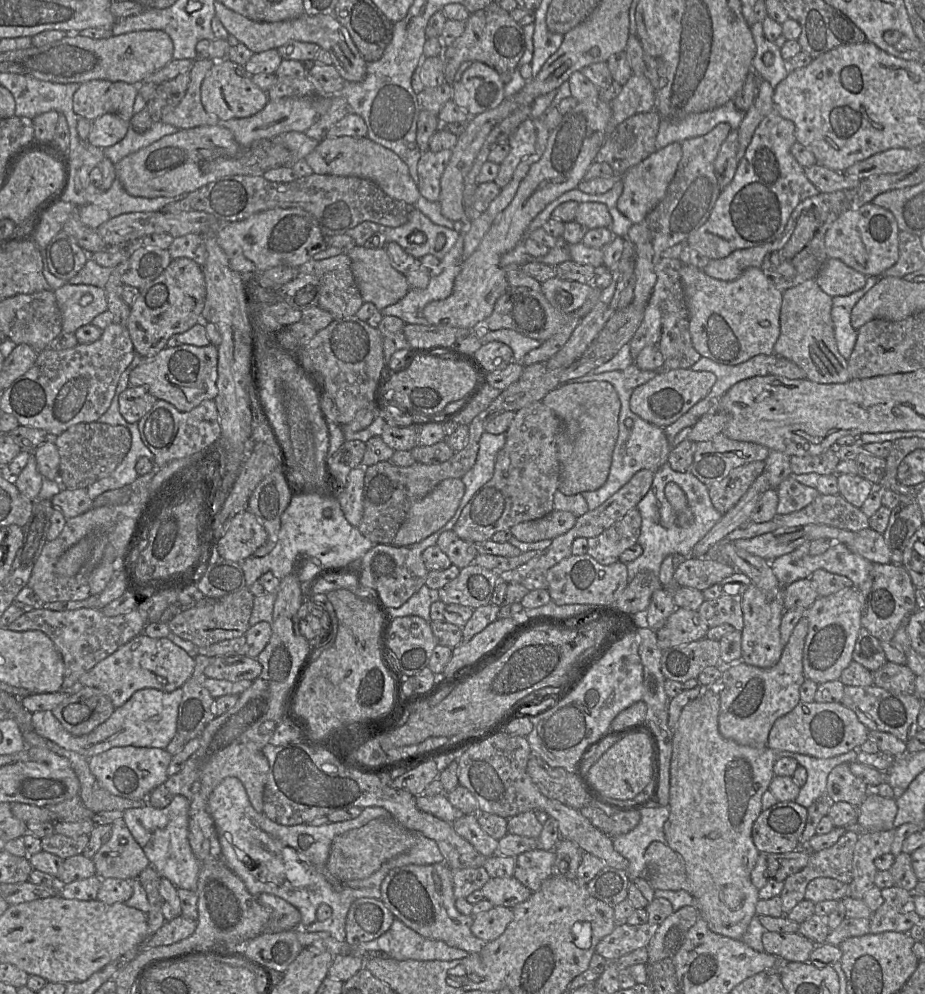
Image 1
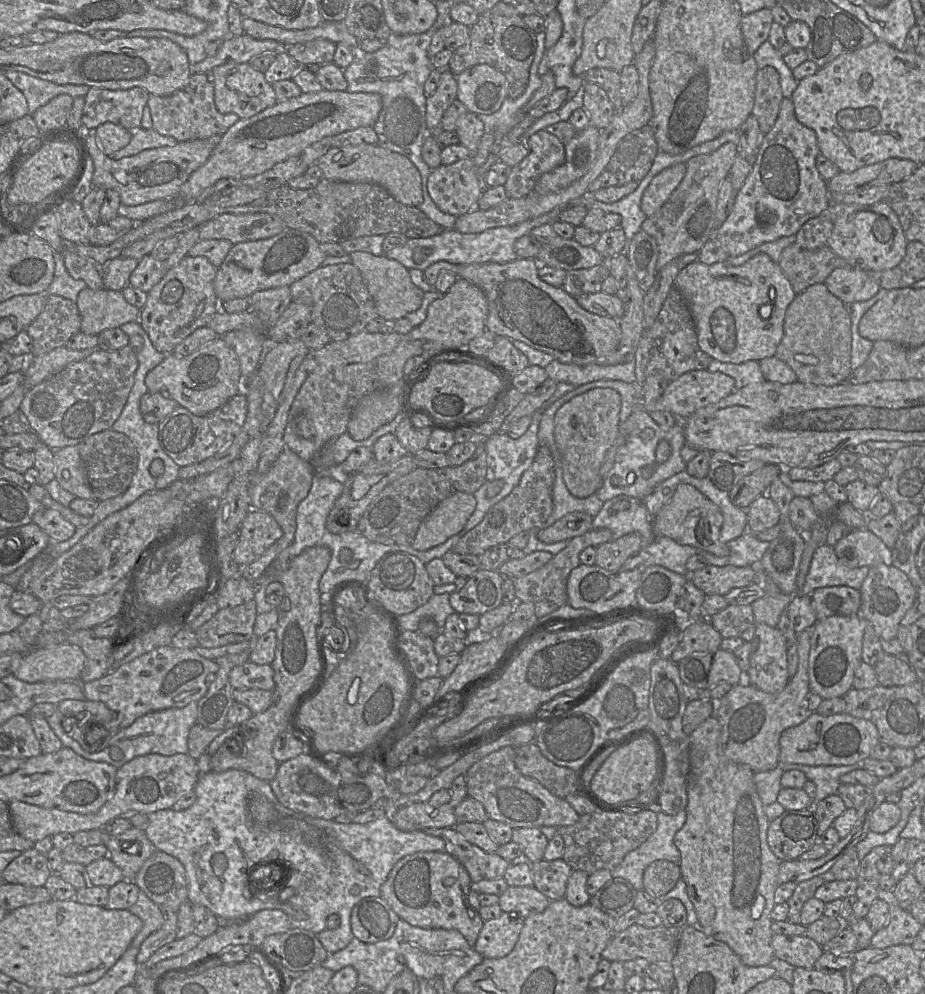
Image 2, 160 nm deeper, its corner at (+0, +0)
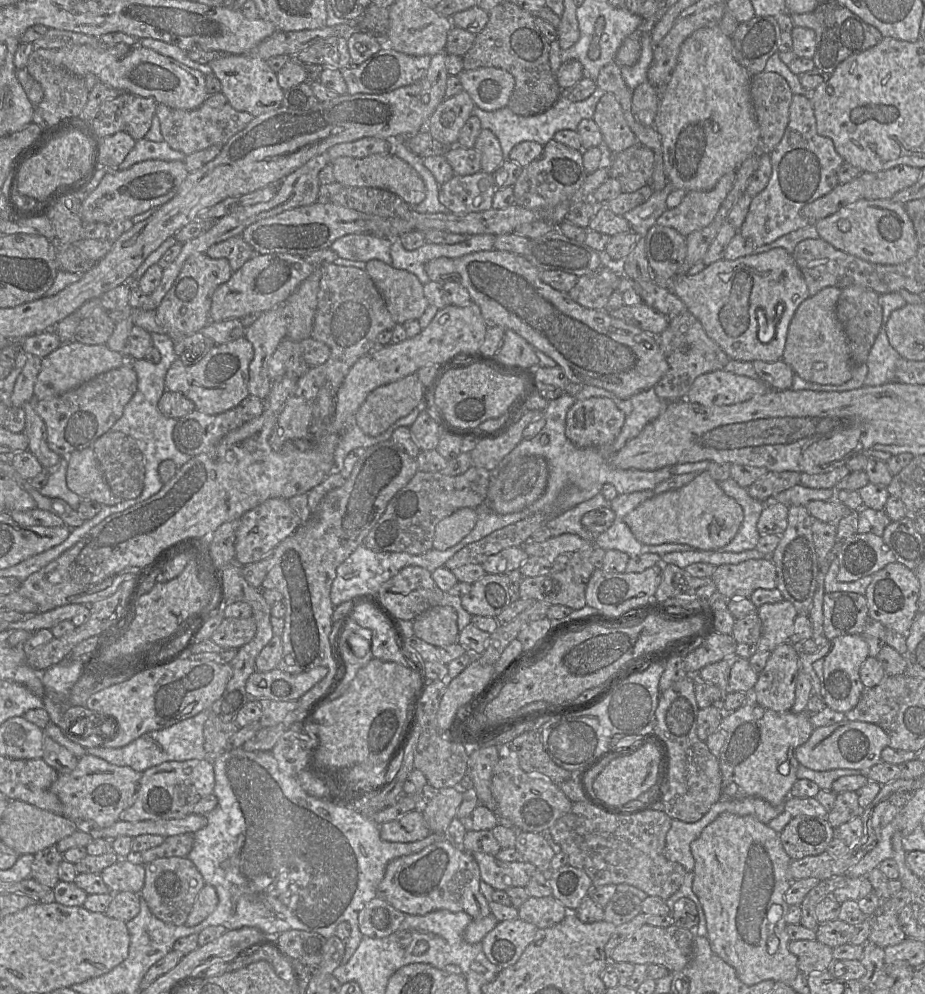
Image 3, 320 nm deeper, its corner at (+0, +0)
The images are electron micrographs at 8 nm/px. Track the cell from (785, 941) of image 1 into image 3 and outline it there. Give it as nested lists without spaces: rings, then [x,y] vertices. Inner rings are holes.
[[[790,940],[789,951],[797,957],[800,972],[826,971],[833,960],[833,948],[815,940]]]

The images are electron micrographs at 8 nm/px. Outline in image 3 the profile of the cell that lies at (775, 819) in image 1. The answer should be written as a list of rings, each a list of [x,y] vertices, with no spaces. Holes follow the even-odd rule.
[[[801,815],[792,817],[779,833],[782,846],[792,860],[819,855],[827,851],[836,836],[826,818]]]

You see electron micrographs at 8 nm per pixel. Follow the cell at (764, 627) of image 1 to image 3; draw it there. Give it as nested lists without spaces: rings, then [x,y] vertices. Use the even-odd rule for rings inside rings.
[[[790,642],[776,647],[765,668],[758,674],[758,680],[751,691],[759,705],[784,713],[792,710],[799,674],[797,647]]]

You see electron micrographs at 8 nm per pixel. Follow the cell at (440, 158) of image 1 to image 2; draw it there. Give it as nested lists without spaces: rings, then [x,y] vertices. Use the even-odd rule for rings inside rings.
[[[473,157],[449,165],[442,164],[433,169],[428,176],[427,189],[430,197],[441,211],[457,217],[475,209],[485,190],[483,182],[477,176],[477,168]]]

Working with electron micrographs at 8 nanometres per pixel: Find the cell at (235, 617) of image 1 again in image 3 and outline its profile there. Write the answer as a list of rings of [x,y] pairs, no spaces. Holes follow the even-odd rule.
[[[253,617],[224,618],[211,640],[223,649],[238,649],[248,644],[257,632]]]

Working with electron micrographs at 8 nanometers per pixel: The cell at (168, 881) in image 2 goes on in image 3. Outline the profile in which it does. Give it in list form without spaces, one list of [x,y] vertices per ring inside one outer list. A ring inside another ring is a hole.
[[[164,857],[143,864],[145,882],[140,892],[154,916],[176,926],[185,925],[200,890],[206,884],[195,864],[188,857]]]

